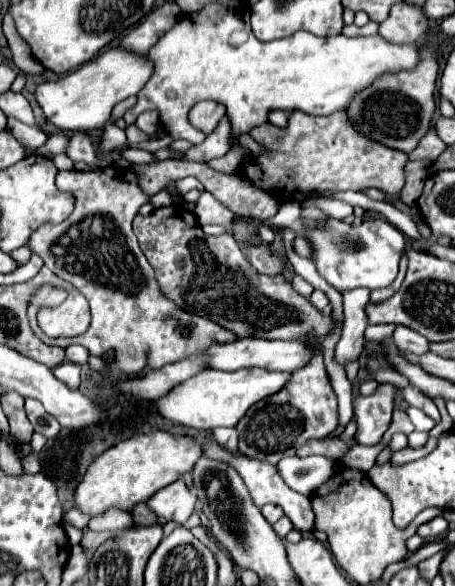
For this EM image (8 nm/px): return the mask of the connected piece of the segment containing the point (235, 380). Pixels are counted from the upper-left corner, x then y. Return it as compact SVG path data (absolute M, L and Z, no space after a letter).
M242 368L234 372L204 370L196 378L190 378L188 382L182 382L174 390L170 390L164 398L156 400L156 406L164 418L176 424L196 430L214 430L218 426L236 426L252 404L280 392L288 382L288 372L274 372L266 368Z

